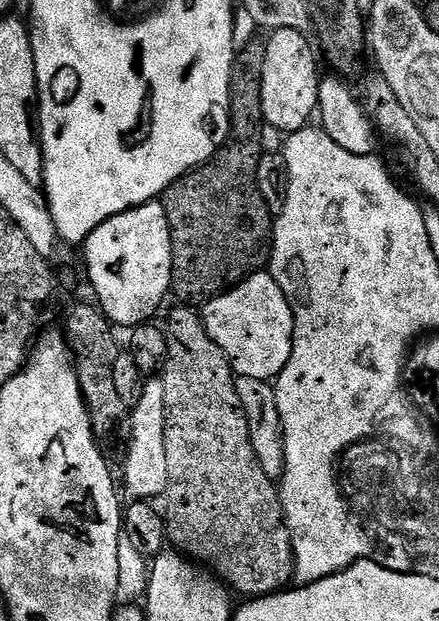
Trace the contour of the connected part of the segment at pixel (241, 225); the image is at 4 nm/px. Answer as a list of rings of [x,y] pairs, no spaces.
[[[253,39],[243,45],[232,57],[230,86],[228,87],[228,137],[204,164],[199,164],[185,176],[179,176],[167,190],[162,203],[172,235],[172,291],[177,301],[188,306],[203,306],[208,301],[227,292],[229,288],[267,269],[272,259],[272,230],[274,213],[266,206],[262,190],[258,190],[258,162],[262,151],[260,133],[264,124],[262,110],[262,70],[264,69],[264,44]]]

